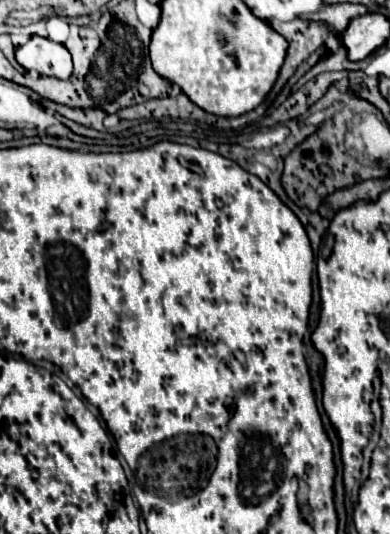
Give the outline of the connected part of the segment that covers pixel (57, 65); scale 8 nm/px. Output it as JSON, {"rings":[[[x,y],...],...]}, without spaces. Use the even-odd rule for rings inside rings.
{"rings":[[[32,36],[24,46],[16,48],[16,60],[26,70],[36,70],[42,76],[60,78],[60,80],[66,80],[66,78],[72,76],[72,58],[70,58],[70,52],[62,44],[54,44],[52,40],[42,38],[42,36]]]}

